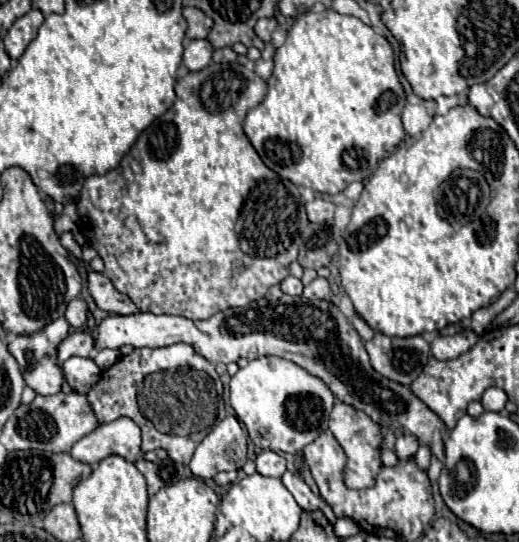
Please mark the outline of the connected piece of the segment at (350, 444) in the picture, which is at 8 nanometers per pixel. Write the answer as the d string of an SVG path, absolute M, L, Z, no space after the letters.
M339 400L333 406L333 412L329 416L329 430L333 432L333 436L337 438L337 442L341 444L341 448L345 450L347 456L347 464L343 470L343 482L349 488L361 490L361 488L369 488L375 484L377 472L381 470L383 462L381 462L381 446L383 446L383 434L379 424L375 424L371 420L371 416L367 416L361 410L355 410L349 404L341 404Z

